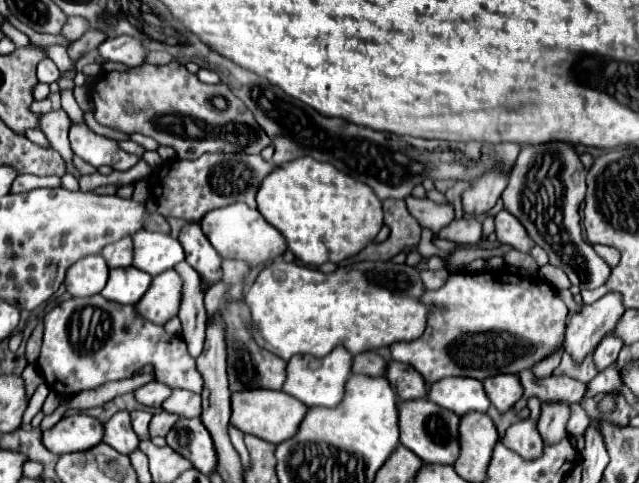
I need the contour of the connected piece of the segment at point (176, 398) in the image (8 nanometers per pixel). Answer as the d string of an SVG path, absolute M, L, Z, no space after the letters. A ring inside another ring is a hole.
M173 390L173 394L163 402L163 408L181 418L201 416L201 396L187 390Z

